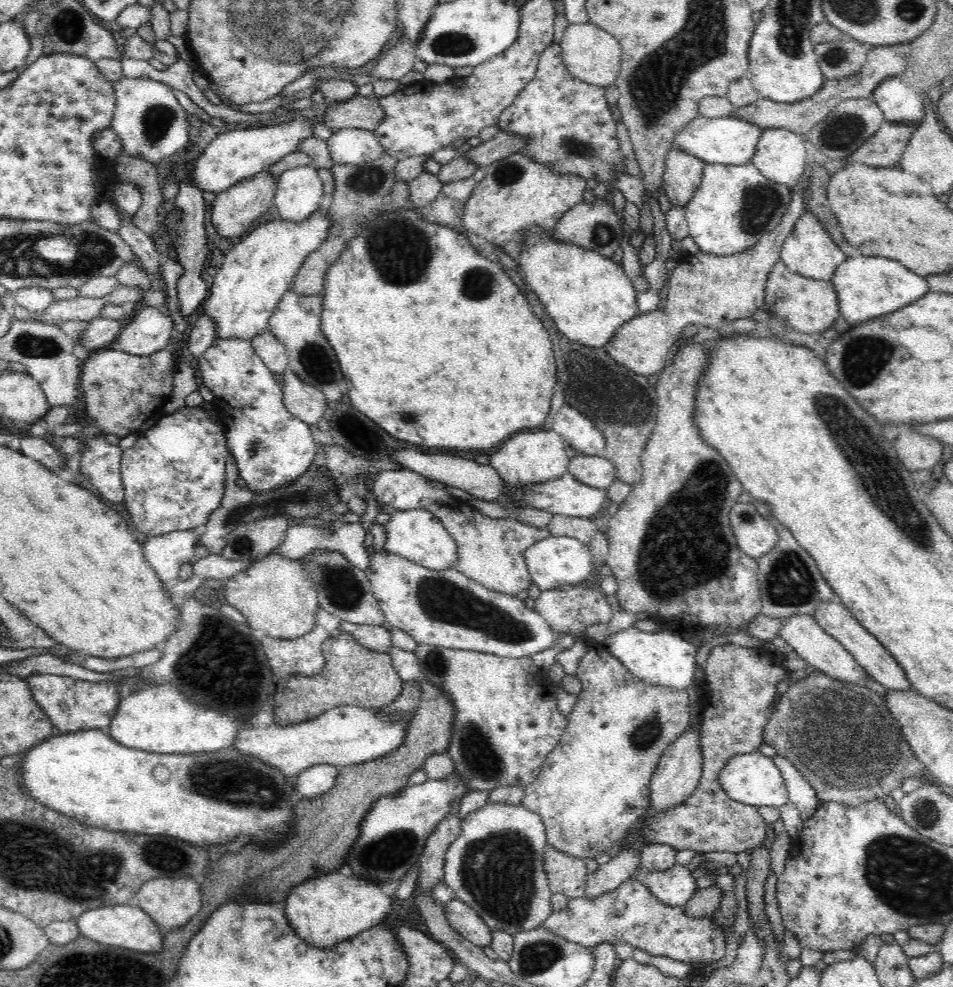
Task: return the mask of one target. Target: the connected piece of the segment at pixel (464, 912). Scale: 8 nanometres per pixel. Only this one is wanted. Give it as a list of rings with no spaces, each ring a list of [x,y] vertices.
[[[454,899],[445,904],[445,914],[452,928],[466,940],[480,947],[491,946],[492,929],[468,904]]]

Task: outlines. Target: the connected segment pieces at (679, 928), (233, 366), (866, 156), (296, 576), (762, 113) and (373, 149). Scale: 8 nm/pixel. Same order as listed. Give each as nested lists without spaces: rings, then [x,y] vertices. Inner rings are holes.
[[[631,877],[616,890],[593,899],[571,898],[568,908],[554,911],[543,926],[559,937],[585,947],[598,946],[602,942],[609,942],[612,946],[626,942],[651,956],[667,956],[689,966],[694,962],[708,962],[712,965],[712,962],[724,958],[724,929],[714,927],[714,914],[708,918],[691,918],[682,906],[664,905],[639,877]]]
[[[217,338],[200,356],[199,365],[203,384],[214,394],[212,404],[222,417],[228,452],[234,457],[239,476],[246,481],[247,488],[254,490],[256,495],[264,495],[306,474],[317,451],[310,428],[285,407],[282,384],[255,353],[251,341]]]
[[[884,120],[878,132],[871,136],[856,152],[848,155],[846,165],[864,164],[870,167],[897,166],[914,131],[922,124],[902,124]]]
[[[272,552],[224,580],[224,585],[225,602],[240,610],[251,630],[262,629],[272,638],[294,639],[310,633],[316,626],[318,592],[305,570],[304,558],[290,560]]]
[[[911,42],[892,46],[871,46],[867,52],[868,60],[858,72],[842,77],[840,80],[825,79],[824,86],[810,98],[798,102],[782,103],[760,97],[748,106],[734,108],[731,115],[750,124],[755,124],[760,128],[783,128],[799,135],[808,135],[812,127],[822,122],[827,117],[827,114],[834,110],[834,107],[843,100],[860,97],[872,98],[874,90],[876,90],[876,87],[882,80],[886,80],[890,76],[899,76],[906,68],[907,56],[910,51]]]
[[[353,128],[334,131],[327,140],[327,148],[335,166],[374,162],[384,152],[375,131]]]

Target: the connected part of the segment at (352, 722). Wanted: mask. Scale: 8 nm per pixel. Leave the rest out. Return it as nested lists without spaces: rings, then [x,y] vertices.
[[[337,706],[295,725],[278,726],[272,724],[268,728],[248,728],[238,732],[234,740],[234,748],[247,755],[252,755],[272,767],[276,767],[287,777],[315,764],[332,764],[339,768],[357,765],[395,751],[406,735],[408,722],[413,712],[398,717],[384,713],[382,707],[369,709],[361,706]]]

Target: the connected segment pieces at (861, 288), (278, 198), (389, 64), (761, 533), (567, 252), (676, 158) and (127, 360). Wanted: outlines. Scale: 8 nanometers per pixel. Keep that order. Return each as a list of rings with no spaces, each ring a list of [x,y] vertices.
[[[852,254],[840,264],[831,278],[839,302],[839,316],[845,318],[851,326],[862,324],[873,318],[883,317],[895,310],[908,306],[911,302],[922,298],[929,290],[926,277],[914,274],[907,266],[897,260],[872,255]]]
[[[300,166],[286,170],[279,176],[273,202],[278,208],[280,218],[292,222],[303,221],[315,213],[320,208],[320,204],[327,202],[322,191],[324,184],[318,177],[318,170],[316,166]]]
[[[403,35],[399,41],[386,53],[384,58],[375,63],[374,69],[367,75],[377,79],[399,80],[413,70],[417,57],[416,49],[410,39]]]
[[[751,503],[734,504],[729,517],[740,550],[753,559],[758,560],[776,546],[777,528]]]
[[[538,225],[527,228],[521,246],[523,247],[516,261],[527,288],[540,299],[557,329],[570,341],[584,346],[603,348],[611,341],[617,328],[641,314],[643,309],[637,305],[636,288],[622,269],[622,264],[616,263],[611,257],[584,249],[574,243],[556,241],[552,237],[552,231],[540,229]]]
[[[673,147],[666,155],[663,188],[673,206],[687,206],[700,184],[706,163]]]
[[[168,348],[148,357],[136,357],[115,349],[91,352],[82,366],[80,384],[92,425],[100,429],[101,435],[113,434],[120,439],[140,430],[147,418],[158,414],[172,396],[177,365]]]

